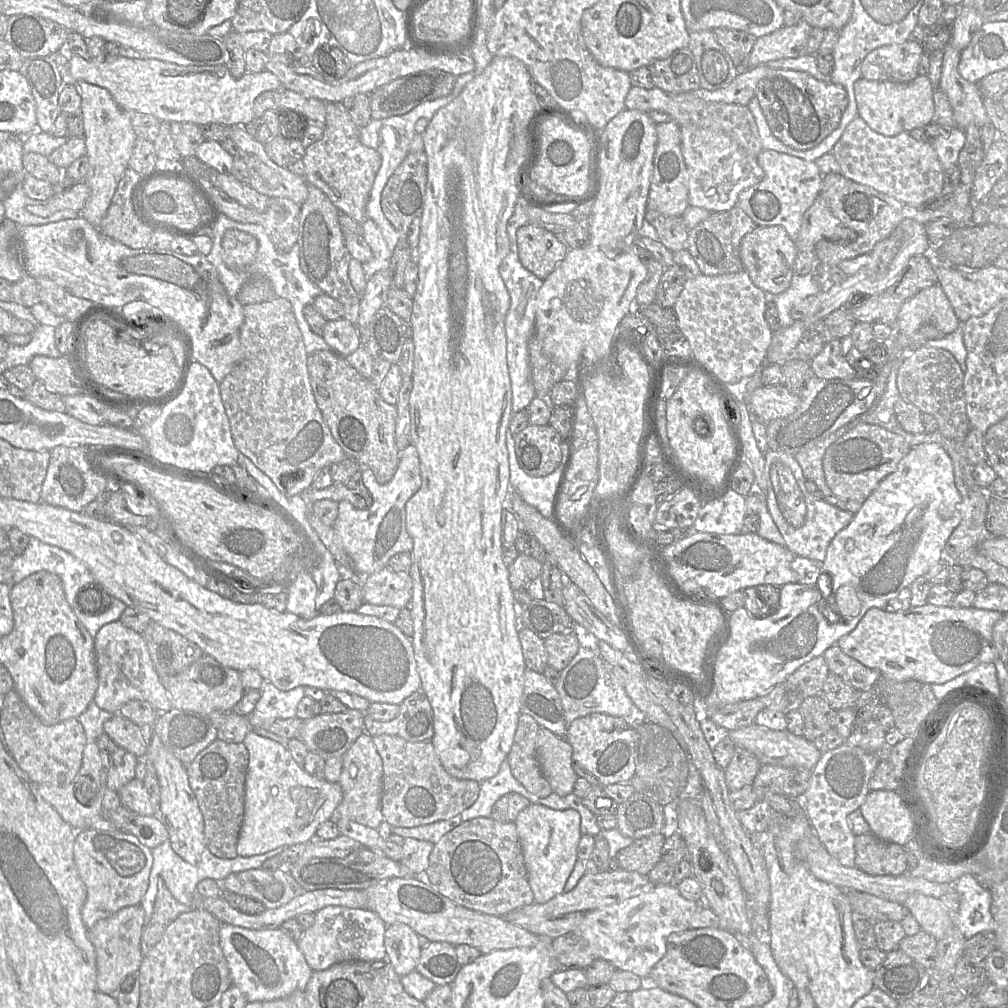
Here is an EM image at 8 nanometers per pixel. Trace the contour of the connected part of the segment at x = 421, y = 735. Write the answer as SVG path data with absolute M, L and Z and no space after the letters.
M422 687L400 704L400 712L391 721L378 721L364 715L364 732L372 737L387 734L408 742L431 741L434 735L433 710Z

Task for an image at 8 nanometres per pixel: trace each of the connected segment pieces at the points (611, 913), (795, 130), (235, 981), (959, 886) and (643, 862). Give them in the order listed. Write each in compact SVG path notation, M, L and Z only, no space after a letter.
M674 884L654 886L651 890L619 903L585 912L583 920L573 932L582 936L589 943L596 959L604 959L611 962L618 970L630 971L641 979L647 979L651 969L666 953L667 937L671 933L690 929L690 918L699 907L700 902L684 898Z
M771 69L767 76L759 81L755 96L774 137L784 145L800 151L816 147L830 135L839 126L848 105L847 92L841 85L817 80L805 72L795 70Z
M221 923L219 939L232 986L243 993L248 1003L273 1001L297 990L305 990L313 970L299 949L298 942L281 928L252 930Z
M964 874L955 882L960 904L956 927L968 940L978 933L996 933L997 923L991 914L992 896L971 874Z
M662 833L634 840L632 844L616 854L620 868L648 876L655 865L661 861L661 851L665 840Z

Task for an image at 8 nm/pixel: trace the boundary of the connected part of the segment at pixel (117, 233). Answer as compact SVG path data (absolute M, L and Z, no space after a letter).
M131 167L125 170L99 228L103 234L133 249L146 248L153 234L153 230L136 217L131 207L130 193L139 176L140 174Z

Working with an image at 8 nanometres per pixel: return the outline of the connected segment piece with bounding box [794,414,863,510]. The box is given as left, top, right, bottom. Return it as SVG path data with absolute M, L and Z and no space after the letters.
M863 414L854 418L849 423L841 426L821 442L817 442L815 446L807 450L802 450L794 455L803 471L805 479L815 482L819 490L824 495L824 500L841 510L847 510L847 507L843 501L833 494L826 483L823 471L823 457L826 449L831 444L833 444L842 435L844 435L861 421L863 421Z

